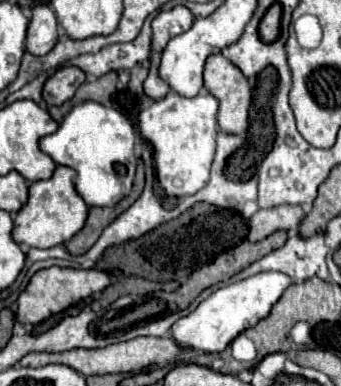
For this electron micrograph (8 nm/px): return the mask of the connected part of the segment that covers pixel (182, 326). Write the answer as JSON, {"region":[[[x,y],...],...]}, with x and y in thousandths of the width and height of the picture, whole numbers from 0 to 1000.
{"region":[[[760,705],[736,720],[718,720],[707,731],[654,741],[630,751],[607,777],[595,777],[554,819],[519,829],[501,845],[507,876],[525,886],[531,902],[560,907],[595,907],[595,912],[654,912],[689,870],[718,860],[724,850],[742,850],[760,829],[789,819],[789,803],[801,788],[824,772],[836,746],[853,736],[853,720],[824,705]]]}

